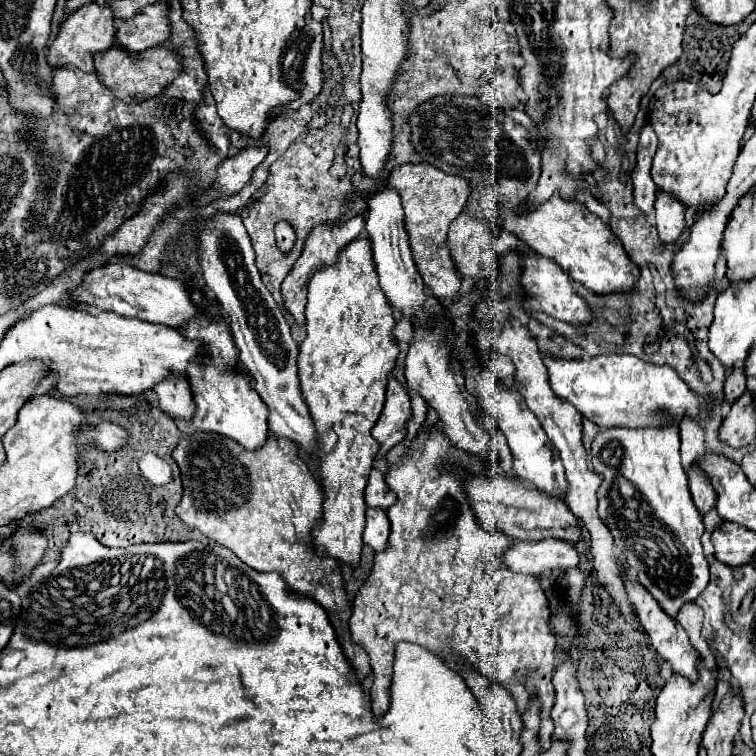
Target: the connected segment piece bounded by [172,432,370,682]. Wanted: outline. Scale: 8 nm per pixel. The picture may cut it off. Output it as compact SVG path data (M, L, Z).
M194 432L180 436L172 458L180 466L184 488L182 500L176 506L178 518L210 540L230 548L250 568L278 572L294 592L310 594L328 612L330 624L348 662L354 666L358 682L364 682L370 672L368 654L350 638L350 606L338 562L314 554L310 532L320 522L322 488L308 464L298 456L296 444L270 434L258 450L246 450L226 436Z

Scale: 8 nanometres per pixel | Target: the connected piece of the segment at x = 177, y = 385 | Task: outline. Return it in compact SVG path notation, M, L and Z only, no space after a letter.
M170 374L154 386L154 390L160 398L160 408L172 418L186 418L188 420L194 414L192 392L186 382L188 382L186 378Z

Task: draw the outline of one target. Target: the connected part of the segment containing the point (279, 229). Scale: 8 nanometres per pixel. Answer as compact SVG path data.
M278 222L276 228L274 228L274 234L276 234L276 246L282 250L282 254L288 254L294 246L294 240L296 240L296 234L294 234L294 228L288 224L288 222Z

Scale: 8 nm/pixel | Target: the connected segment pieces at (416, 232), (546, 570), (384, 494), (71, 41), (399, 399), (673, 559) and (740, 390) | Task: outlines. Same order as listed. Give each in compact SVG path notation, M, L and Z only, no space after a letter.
M402 164L394 168L386 180L388 188L394 188L402 198L404 226L410 238L412 260L424 278L424 284L440 300L452 298L460 288L460 276L454 272L454 262L450 260L450 250L446 248L446 232L450 220L462 212L462 202L468 202L470 188L466 180L450 176L432 164Z
M540 540L540 542L522 542L512 544L502 562L512 572L548 576L552 570L568 570L578 564L578 552L572 544L562 540Z
M372 468L366 486L366 504L370 508L390 508L394 500L394 492L384 482L384 472L380 468Z
M86 4L82 6L78 12L70 14L62 26L60 26L60 32L54 40L54 44L50 46L52 54L56 54L58 58L64 60L64 64L68 66L74 66L82 72L92 72L94 70L94 60L92 60L92 54L94 52L102 52L102 50L108 50L112 44L114 44L114 16L112 12L106 8L106 6L98 6L98 4Z
M390 378L386 386L386 402L384 402L384 412L380 414L376 426L372 428L372 436L378 440L380 450L376 454L376 460L384 460L386 452L400 444L404 440L406 432L406 422L410 420L410 400L406 388Z
M664 424L660 428L606 428L606 430L598 432L598 436L592 440L592 448L590 448L590 468L596 474L602 474L604 476L604 482L598 488L598 516L608 526L610 534L614 536L616 548L624 554L626 564L636 570L638 582L662 604L664 612L670 614L670 616L676 616L678 610L682 608L682 604L692 602L706 588L706 584L708 584L708 562L706 562L706 558L702 554L702 544L700 544L700 536L704 534L704 524L702 524L702 516L698 514L698 508L692 502L692 496L690 496L690 490L688 490L686 470L682 468L682 462L680 462L680 436L678 436L678 426L676 424Z
M738 368L738 372L730 372L724 384L724 398L732 404L734 400L738 400L744 392L746 392L746 376L744 376L744 368Z

